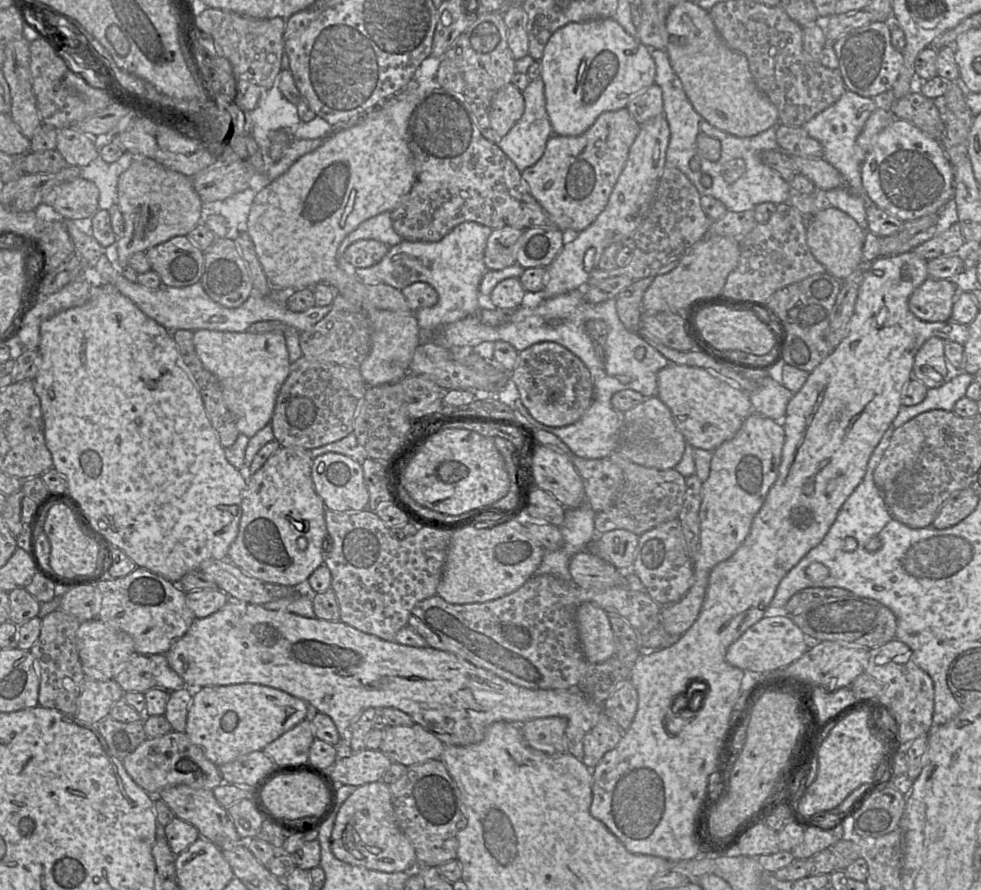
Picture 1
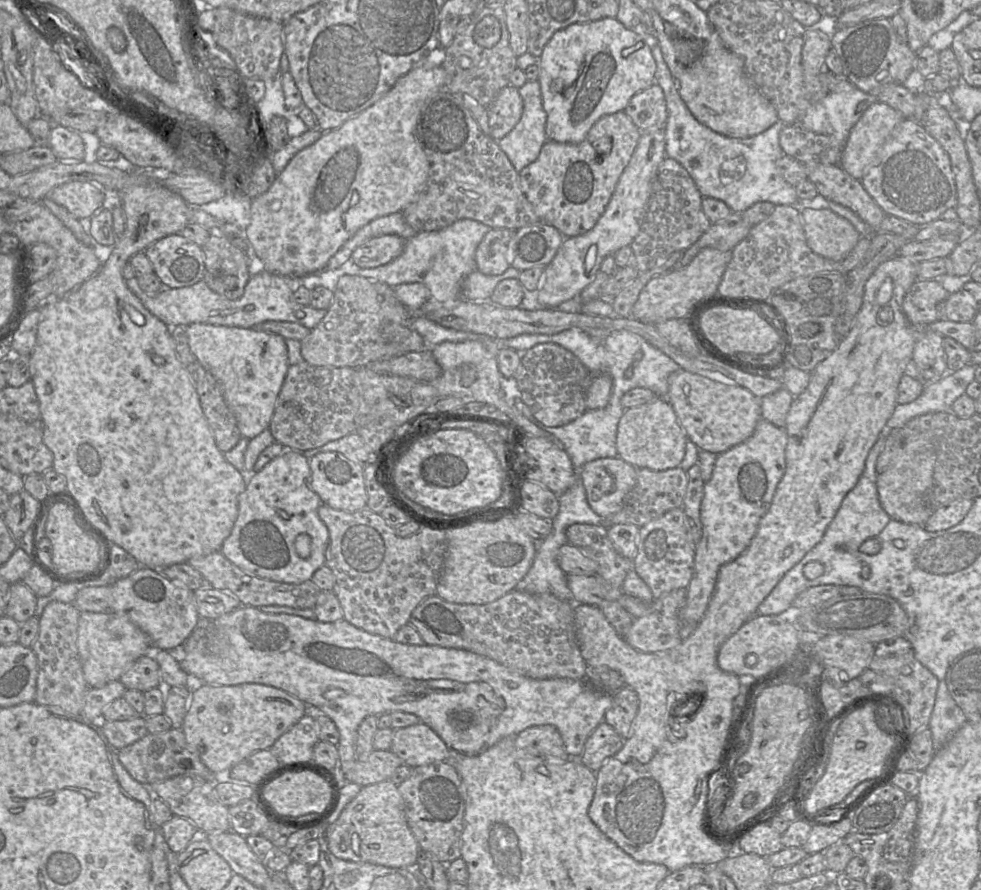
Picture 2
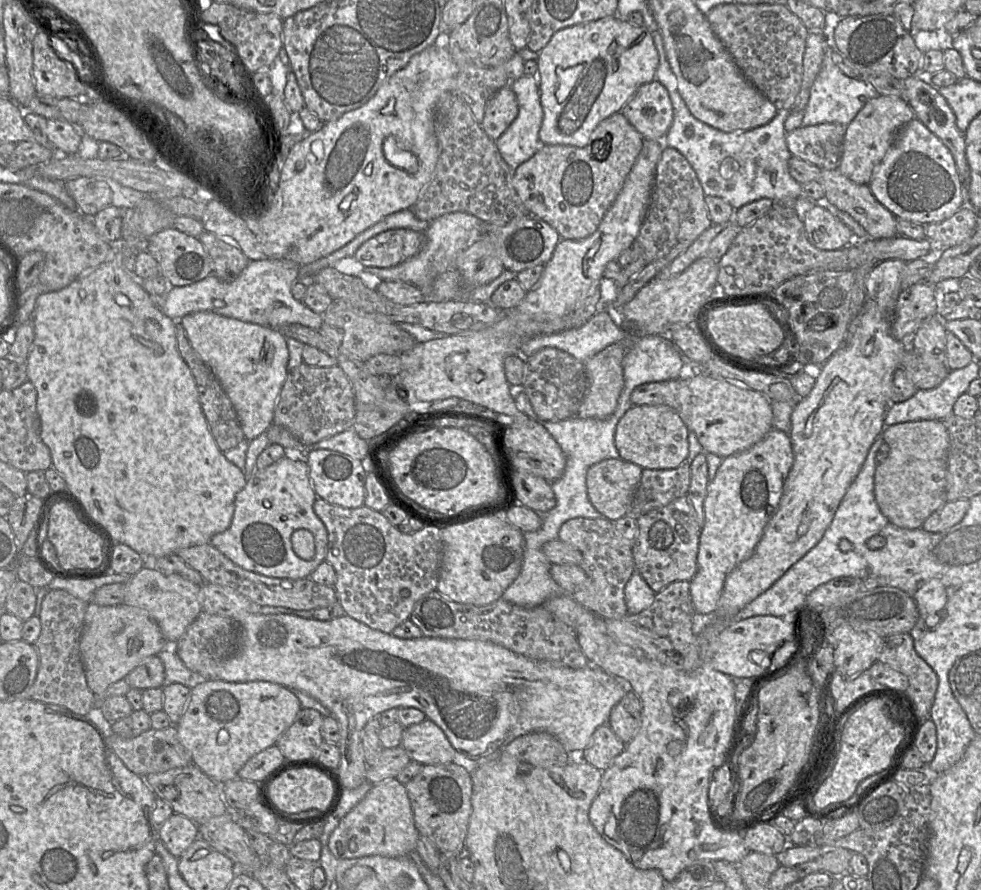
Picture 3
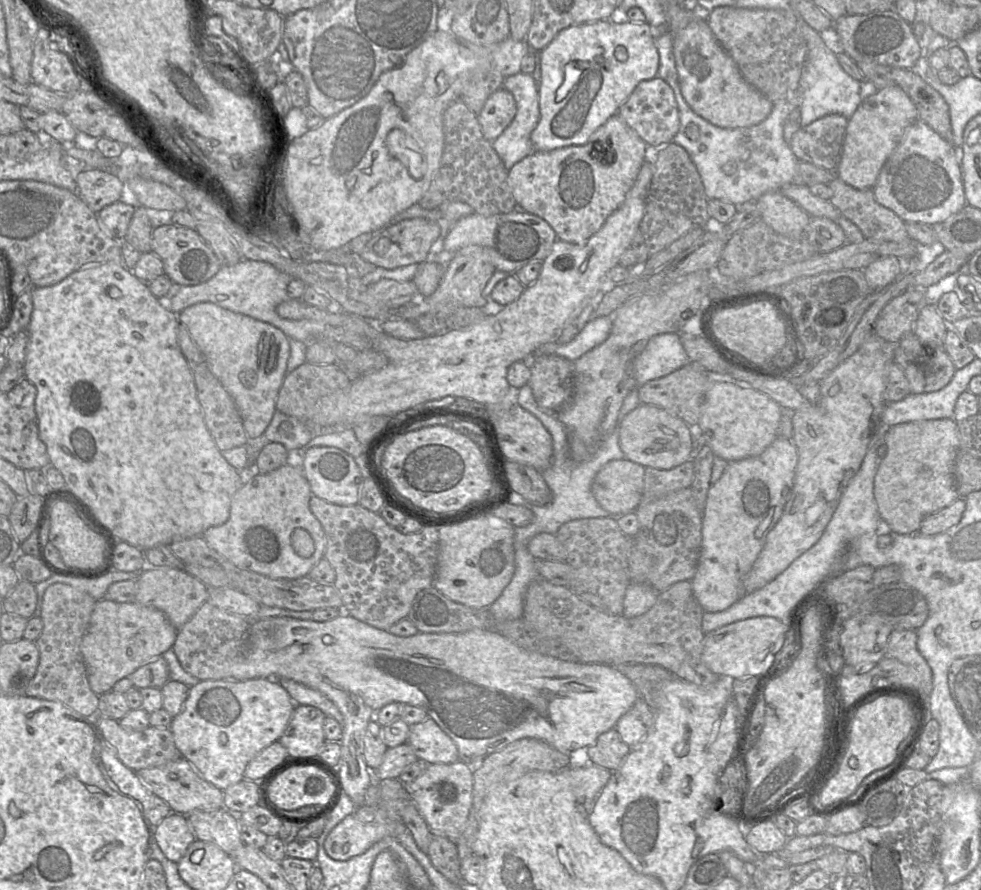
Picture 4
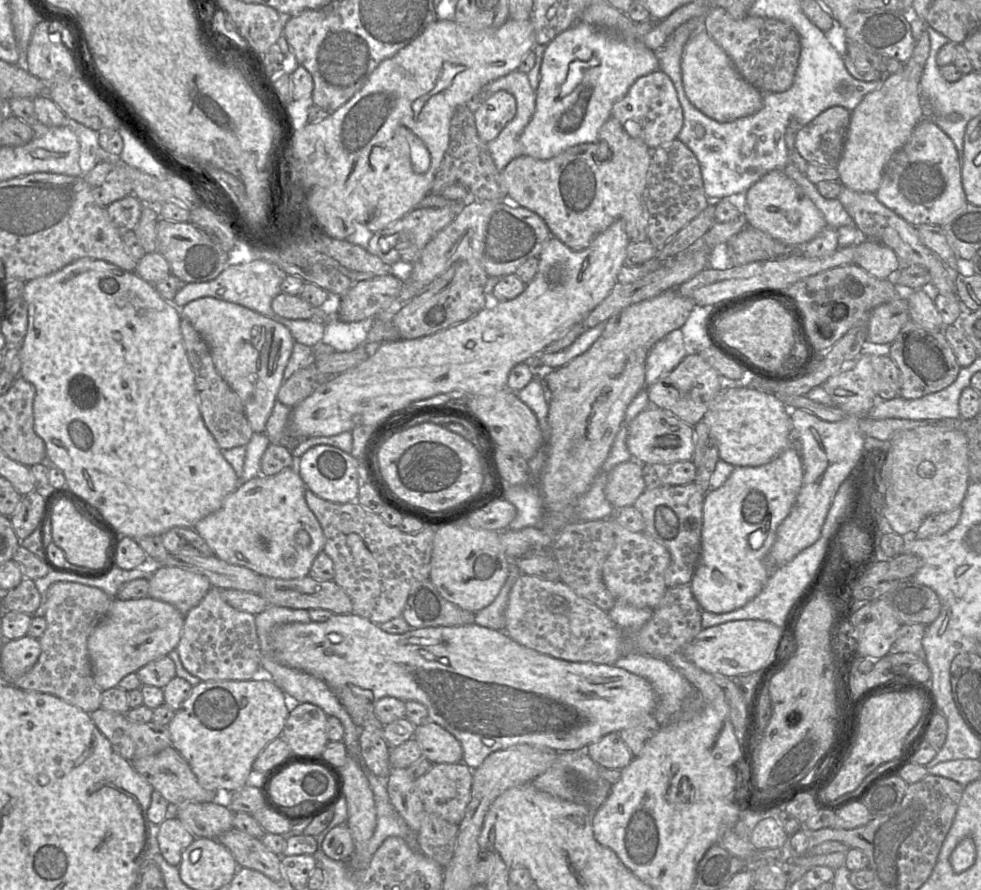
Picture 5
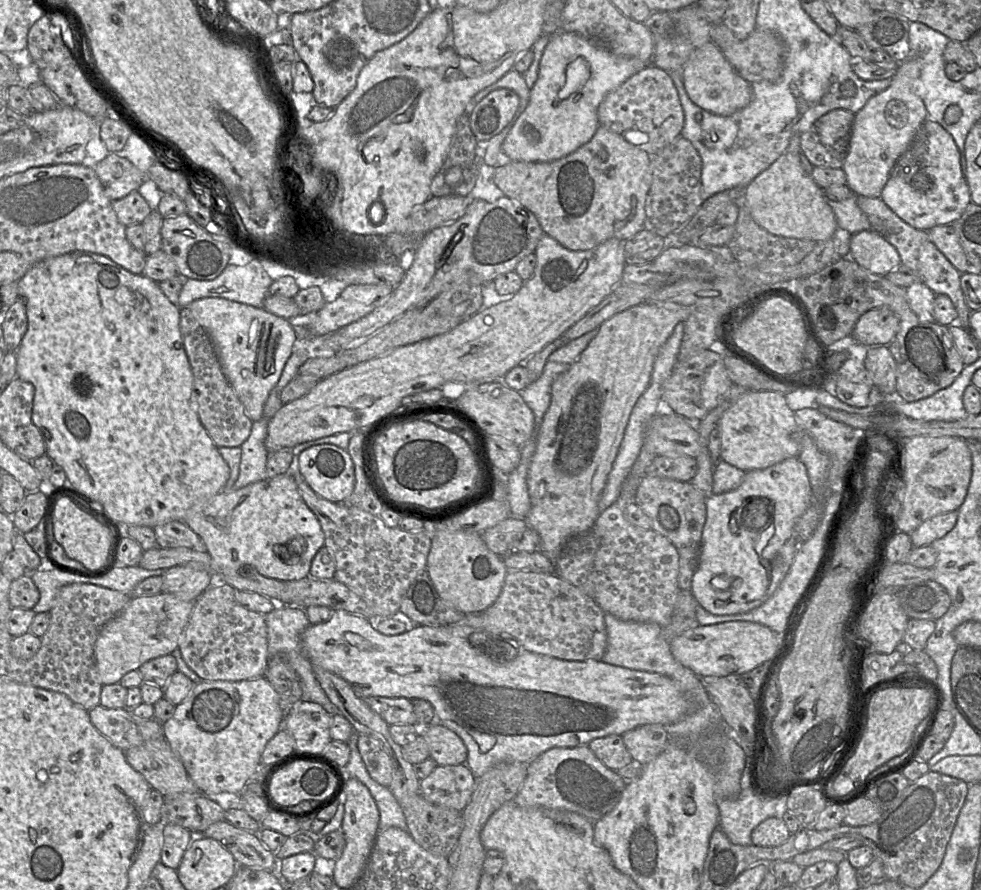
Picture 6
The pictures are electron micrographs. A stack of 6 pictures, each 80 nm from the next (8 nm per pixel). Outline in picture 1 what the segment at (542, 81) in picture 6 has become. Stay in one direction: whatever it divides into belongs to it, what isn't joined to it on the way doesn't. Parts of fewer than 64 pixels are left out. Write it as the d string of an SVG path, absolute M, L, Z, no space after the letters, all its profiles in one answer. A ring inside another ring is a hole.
M613 18L572 22L550 37L540 60L541 79L545 86L546 110L554 135L579 136L604 112L627 108L639 93L655 84L656 65L649 48L628 34Z

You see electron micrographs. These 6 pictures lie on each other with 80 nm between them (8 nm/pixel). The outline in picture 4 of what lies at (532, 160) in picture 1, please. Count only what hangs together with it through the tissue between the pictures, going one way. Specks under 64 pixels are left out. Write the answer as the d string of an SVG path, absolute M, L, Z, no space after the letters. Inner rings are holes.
M521 72L505 78L502 88L514 96L517 112L492 146L509 170L534 151L530 137L540 118L539 95L533 76Z

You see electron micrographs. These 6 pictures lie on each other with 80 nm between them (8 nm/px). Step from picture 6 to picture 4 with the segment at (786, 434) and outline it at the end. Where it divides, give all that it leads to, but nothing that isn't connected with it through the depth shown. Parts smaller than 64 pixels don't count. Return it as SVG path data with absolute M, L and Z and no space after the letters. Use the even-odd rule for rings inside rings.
M713 382L705 395L698 427L715 456L727 462L758 456L778 437L782 407L766 394L726 382Z

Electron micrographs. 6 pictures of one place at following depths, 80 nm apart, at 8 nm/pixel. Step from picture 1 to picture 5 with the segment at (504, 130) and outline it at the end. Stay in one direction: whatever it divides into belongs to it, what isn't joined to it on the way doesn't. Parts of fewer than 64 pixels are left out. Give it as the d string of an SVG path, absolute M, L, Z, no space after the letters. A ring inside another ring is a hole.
M497 91L474 105L475 125L480 139L488 143L494 140L502 129L514 118L517 112L515 97L507 91Z

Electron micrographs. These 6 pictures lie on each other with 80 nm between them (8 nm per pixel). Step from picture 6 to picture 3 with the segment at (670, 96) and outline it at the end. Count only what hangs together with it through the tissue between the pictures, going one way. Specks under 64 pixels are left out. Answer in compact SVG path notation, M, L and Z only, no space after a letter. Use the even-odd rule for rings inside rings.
M656 79L639 87L621 111L644 139L663 141L673 122L667 89Z

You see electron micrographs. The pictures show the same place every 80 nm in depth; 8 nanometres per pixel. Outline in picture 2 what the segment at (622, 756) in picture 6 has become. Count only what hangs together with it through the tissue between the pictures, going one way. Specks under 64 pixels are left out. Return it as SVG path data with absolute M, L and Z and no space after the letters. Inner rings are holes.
M602 721L588 736L580 761L593 772L615 755L624 745L624 739L614 728Z

